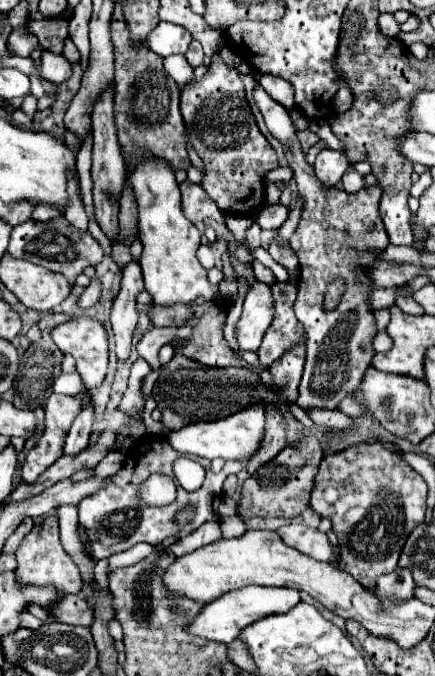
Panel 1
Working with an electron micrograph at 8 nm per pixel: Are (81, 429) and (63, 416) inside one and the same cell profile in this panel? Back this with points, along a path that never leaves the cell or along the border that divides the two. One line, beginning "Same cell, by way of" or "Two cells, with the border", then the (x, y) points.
Two cells, with the border (63, 456), (67, 431), (73, 424), (75, 417), (81, 412), (81, 396)

